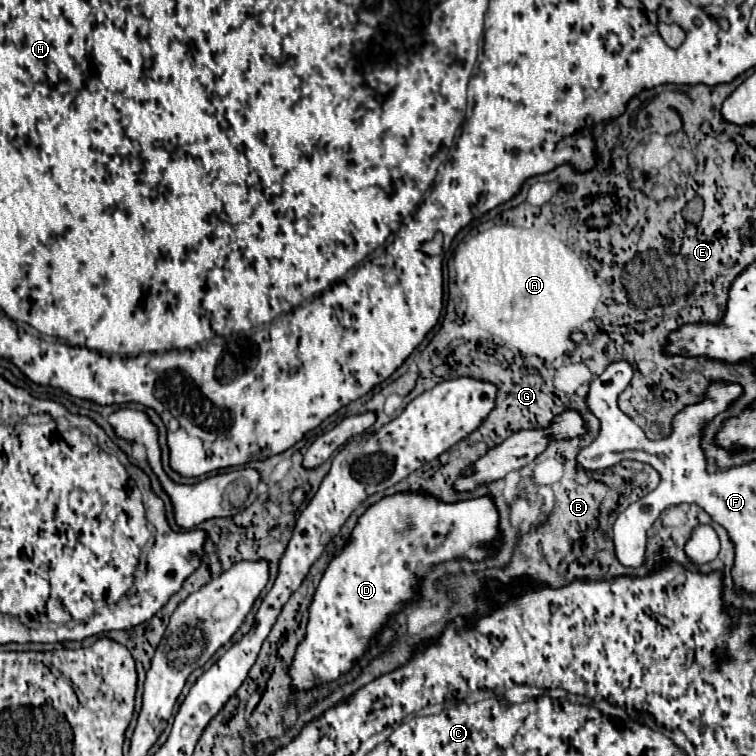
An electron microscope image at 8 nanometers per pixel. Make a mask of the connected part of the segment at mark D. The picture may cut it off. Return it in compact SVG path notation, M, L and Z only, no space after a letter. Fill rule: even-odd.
M415 492L407 494L393 494L383 498L381 502L373 504L357 522L353 530L353 538L347 542L343 552L339 552L327 572L323 574L319 588L315 592L311 610L309 610L309 624L307 636L297 646L295 660L291 664L291 686L295 690L307 690L315 684L335 680L339 674L347 672L353 666L353 660L359 658L367 646L373 642L375 632L387 622L389 614L401 610L407 602L415 600L417 596L417 564L439 564L451 558L469 558L469 560L483 560L491 554L487 544L499 546L499 516L489 496L445 504L433 496L423 496Z

